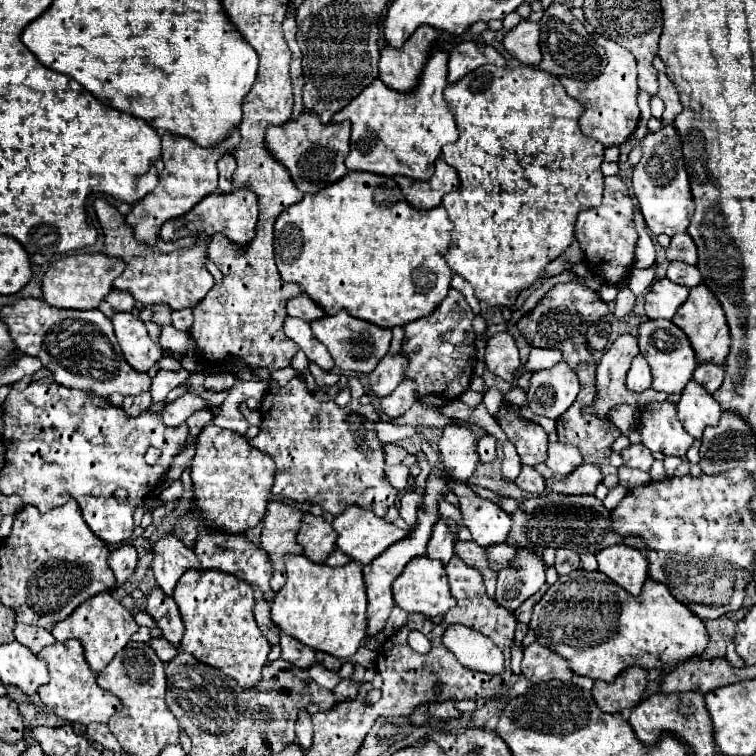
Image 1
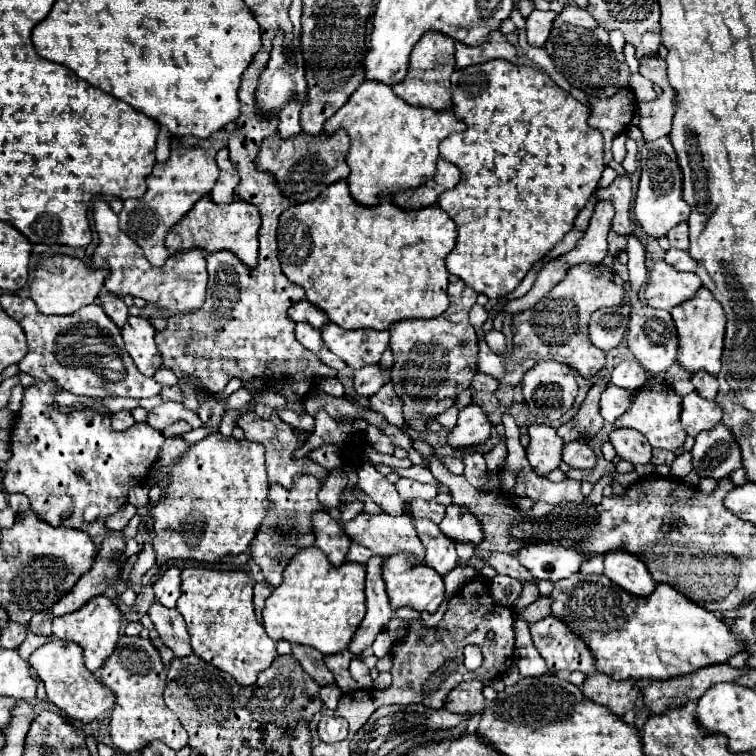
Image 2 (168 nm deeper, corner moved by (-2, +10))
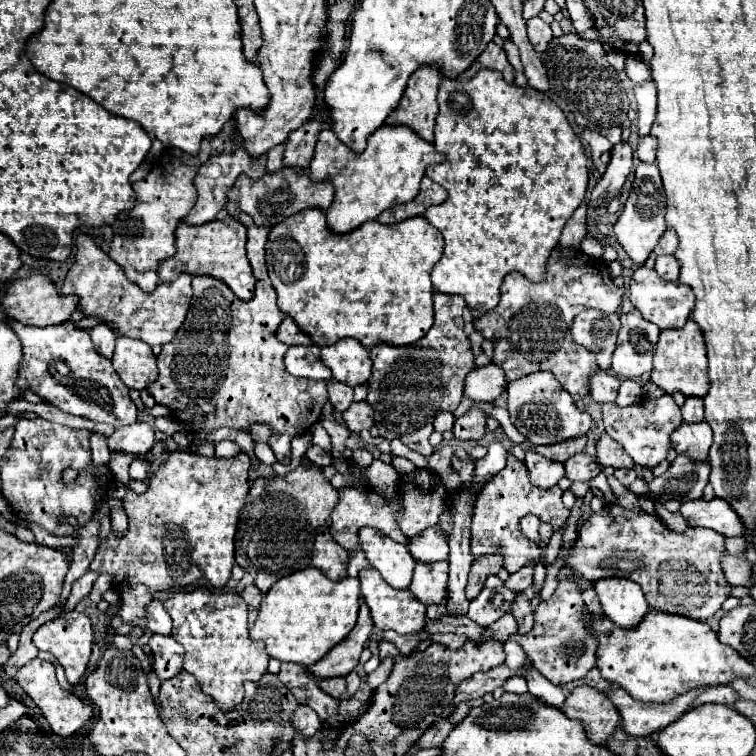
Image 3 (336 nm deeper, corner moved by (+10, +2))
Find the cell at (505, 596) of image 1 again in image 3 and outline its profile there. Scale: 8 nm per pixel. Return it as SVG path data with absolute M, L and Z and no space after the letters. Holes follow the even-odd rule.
M506 586L500 588L484 588L472 602L468 610L468 618L480 626L490 626L498 618L510 612L510 604L514 602L514 592Z

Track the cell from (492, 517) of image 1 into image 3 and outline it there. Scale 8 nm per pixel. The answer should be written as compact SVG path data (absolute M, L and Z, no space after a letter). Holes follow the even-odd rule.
M428 528L418 536L410 538L408 550L416 562L428 564L448 558L448 538L438 528Z

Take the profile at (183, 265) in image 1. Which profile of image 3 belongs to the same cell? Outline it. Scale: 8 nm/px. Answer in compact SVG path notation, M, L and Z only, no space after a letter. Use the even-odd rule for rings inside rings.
M80 234L76 238L74 264L58 290L62 296L78 296L78 308L82 310L82 314L86 318L98 318L98 322L110 326L116 336L138 338L148 346L164 346L172 342L174 334L186 318L192 298L190 282L192 276L180 276L172 284L158 284L152 294L140 292L136 284L128 284L128 280L124 280L124 272L116 268L114 260L108 254L104 254L90 236Z

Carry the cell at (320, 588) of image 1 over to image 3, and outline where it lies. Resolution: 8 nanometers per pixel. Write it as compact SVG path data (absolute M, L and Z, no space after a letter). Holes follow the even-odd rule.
M310 566L302 572L280 578L268 590L258 612L258 620L250 630L250 638L264 642L268 656L280 662L312 666L356 626L360 608L358 600L360 582L356 578L332 582L318 568Z

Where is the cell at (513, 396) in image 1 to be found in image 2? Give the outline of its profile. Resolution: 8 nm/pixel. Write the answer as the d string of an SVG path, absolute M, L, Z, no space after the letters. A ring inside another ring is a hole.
M490 330L490 332L486 332L484 340L488 342L488 346L490 346L490 348L500 356L500 358L504 358L504 356L506 356L506 336L504 336L502 332Z

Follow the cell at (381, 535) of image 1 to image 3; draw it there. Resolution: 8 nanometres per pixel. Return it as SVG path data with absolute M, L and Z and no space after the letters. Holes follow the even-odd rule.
M362 528L358 538L370 564L392 588L402 590L410 586L416 560L412 560L412 554L406 546L396 544L392 538L376 532L376 528Z

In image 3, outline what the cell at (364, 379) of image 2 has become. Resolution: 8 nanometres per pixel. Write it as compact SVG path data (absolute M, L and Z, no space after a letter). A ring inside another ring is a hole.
M328 380L328 402L334 410L344 412L352 404L352 388L346 384L340 384L336 380Z

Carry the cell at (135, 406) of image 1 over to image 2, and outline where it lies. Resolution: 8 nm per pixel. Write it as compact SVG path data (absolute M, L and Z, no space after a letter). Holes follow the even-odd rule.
M122 410L122 412L116 412L116 414L112 414L112 428L116 428L116 430L124 430L124 428L130 428L132 424L134 424L132 412L128 412L128 410Z

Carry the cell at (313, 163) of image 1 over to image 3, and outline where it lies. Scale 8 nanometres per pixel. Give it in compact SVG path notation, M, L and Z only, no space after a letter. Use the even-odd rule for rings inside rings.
M282 168L276 174L264 174L260 180L250 180L248 176L240 176L234 182L234 188L226 192L226 212L230 216L238 216L240 212L250 214L256 226L276 226L282 218L288 218L296 212L308 210L308 208L320 208L326 210L332 204L334 188L330 182L312 182L308 176L308 170L292 170Z

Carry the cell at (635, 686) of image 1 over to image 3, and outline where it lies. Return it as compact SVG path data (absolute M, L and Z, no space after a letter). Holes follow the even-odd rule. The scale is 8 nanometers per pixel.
M590 686L574 688L566 698L562 712L568 718L578 720L588 740L596 746L604 746L620 722L620 716L608 696Z

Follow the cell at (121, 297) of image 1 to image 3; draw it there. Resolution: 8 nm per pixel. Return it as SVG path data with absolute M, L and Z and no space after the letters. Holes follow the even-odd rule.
M98 324L90 330L90 336L92 336L92 342L94 342L94 348L98 354L102 354L104 358L112 358L114 354L114 344L116 344L116 334L104 326L104 324Z

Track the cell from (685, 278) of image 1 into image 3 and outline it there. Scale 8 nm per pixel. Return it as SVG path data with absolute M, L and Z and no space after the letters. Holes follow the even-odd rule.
M660 256L656 258L656 266L654 270L658 272L660 278L664 280L678 280L678 274L680 274L680 264L674 256Z

